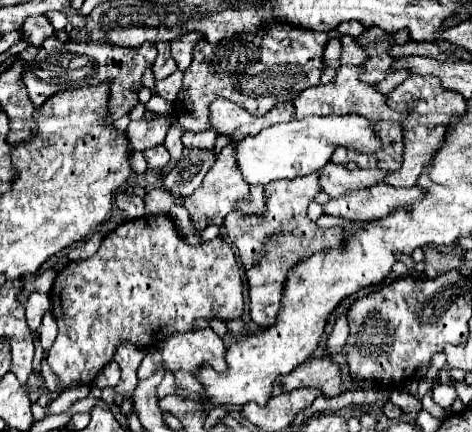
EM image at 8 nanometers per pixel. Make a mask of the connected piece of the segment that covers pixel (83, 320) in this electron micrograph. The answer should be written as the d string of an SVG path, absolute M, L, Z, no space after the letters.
M144 215L116 227L102 239L100 249L92 257L68 263L58 273L50 301L58 323L58 337L46 361L60 377L58 393L70 385L92 385L102 367L114 359L116 347L124 341L152 351L170 335L190 331L196 319L240 319L244 311L242 277L230 245L226 241L206 241L192 247L184 243L168 215Z

